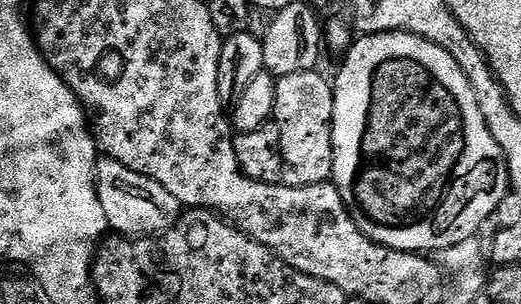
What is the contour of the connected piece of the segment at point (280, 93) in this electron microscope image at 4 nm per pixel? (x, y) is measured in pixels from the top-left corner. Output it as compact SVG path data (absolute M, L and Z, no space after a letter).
M319 70L290 73L276 80L276 97L274 99L274 122L282 133L282 157L284 158L285 173L283 182L289 187L305 187L326 183L332 177L332 118L334 117L334 87L320 76Z

